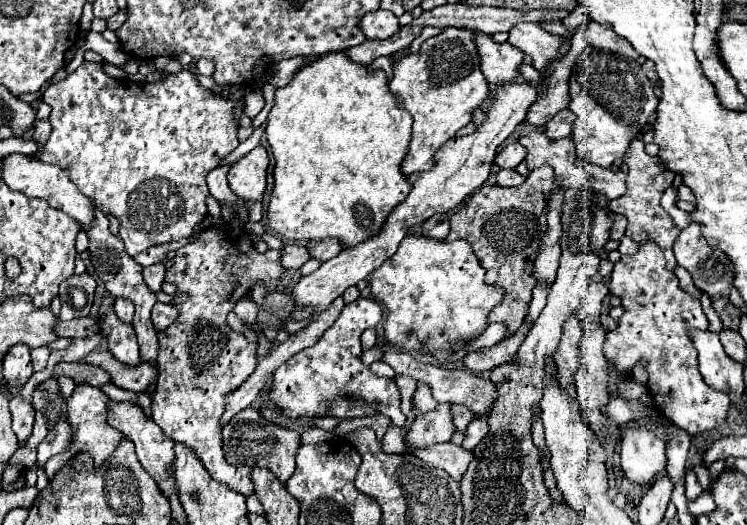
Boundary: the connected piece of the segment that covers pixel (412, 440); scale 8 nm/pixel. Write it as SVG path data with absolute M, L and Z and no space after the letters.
M437 404L433 410L421 414L417 406L411 406L411 412L415 414L415 420L411 424L411 432L407 436L407 446L411 448L423 448L437 442L449 442L455 426L453 426L453 414L451 404Z

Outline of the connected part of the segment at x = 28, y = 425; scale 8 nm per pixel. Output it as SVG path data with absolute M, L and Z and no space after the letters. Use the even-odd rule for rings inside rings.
M21 396L11 398L9 410L13 414L13 432L15 432L17 440L27 440L33 430L33 414L35 414L31 402Z

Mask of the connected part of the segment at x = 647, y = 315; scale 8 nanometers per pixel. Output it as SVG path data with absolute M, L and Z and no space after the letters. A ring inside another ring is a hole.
M643 242L639 250L631 256L621 256L621 260L615 262L611 282L609 282L611 294L621 298L621 304L625 306L625 314L619 318L619 328L607 332L607 340L603 344L603 352L607 360L611 362L613 370L617 370L623 376L629 376L635 364L643 362L645 370L649 374L647 390L649 396L655 402L655 408L675 426L689 434L699 434L711 428L719 428L727 424L727 414L731 408L731 400L727 394L717 391L705 383L698 369L698 355L693 342L689 342L689 330L709 330L709 320L701 308L699 298L691 296L679 286L677 276L667 270L665 256L661 248L655 242Z

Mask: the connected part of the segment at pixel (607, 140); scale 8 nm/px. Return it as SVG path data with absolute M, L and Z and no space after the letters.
M587 46L577 62L579 64L573 66L573 74L569 78L569 110L577 116L573 124L577 156L609 170L615 160L625 158L633 138L641 134L641 128L655 112L659 98L653 94L651 80L643 74L639 62L635 60Z

